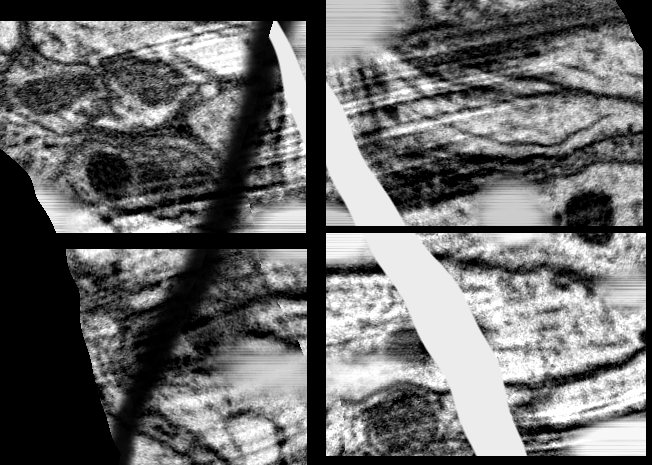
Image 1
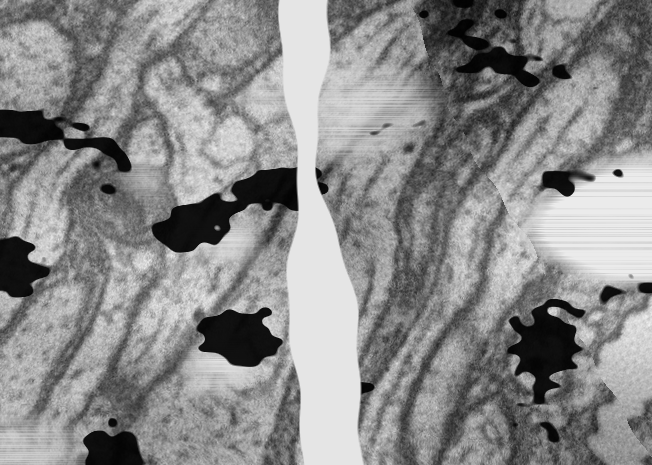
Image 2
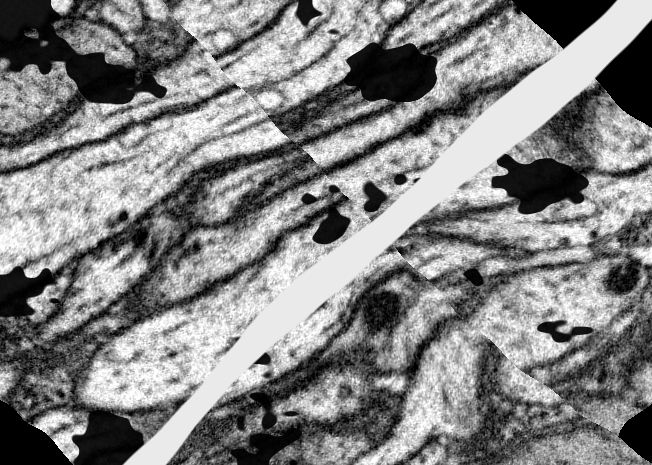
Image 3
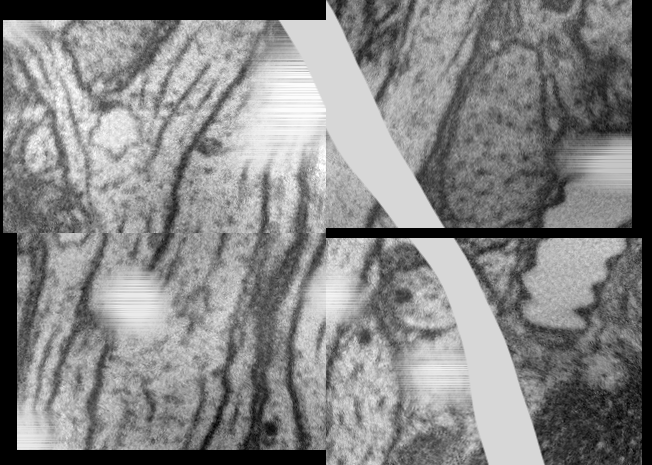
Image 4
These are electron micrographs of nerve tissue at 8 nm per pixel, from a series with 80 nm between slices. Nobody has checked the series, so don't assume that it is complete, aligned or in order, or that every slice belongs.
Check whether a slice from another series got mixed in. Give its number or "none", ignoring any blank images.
none

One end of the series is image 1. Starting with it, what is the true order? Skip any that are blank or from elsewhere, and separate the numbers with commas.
1, 2, 4, 3

